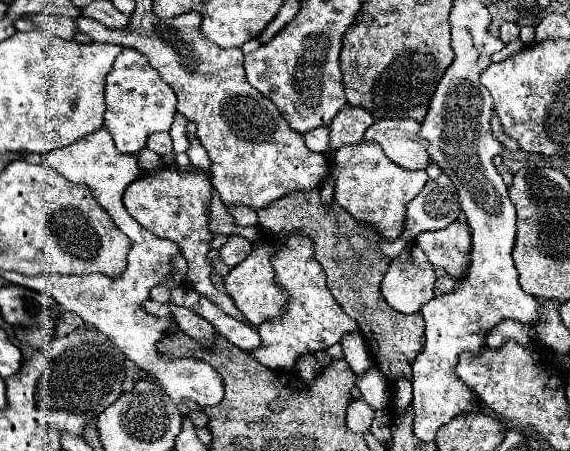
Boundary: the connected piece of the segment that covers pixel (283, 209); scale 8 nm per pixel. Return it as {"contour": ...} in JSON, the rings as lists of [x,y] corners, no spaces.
{"contour":[[[319,188],[311,192],[287,194],[285,198],[271,202],[271,206],[257,210],[257,216],[259,226],[275,236],[299,232],[311,238],[315,248],[315,260],[321,264],[327,276],[327,286],[333,298],[359,324],[377,368],[387,376],[391,386],[397,382],[399,376],[409,378],[411,364],[423,350],[421,338],[425,322],[421,314],[397,314],[381,298],[379,286],[389,266],[389,262],[381,258],[381,252],[377,248],[381,236],[371,230],[371,226],[361,224],[351,214],[347,214],[335,200],[331,204],[323,204]]]}

